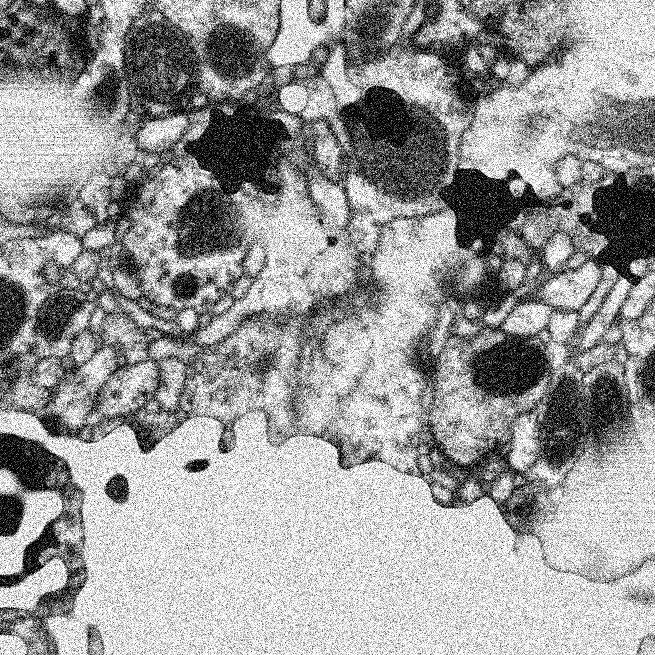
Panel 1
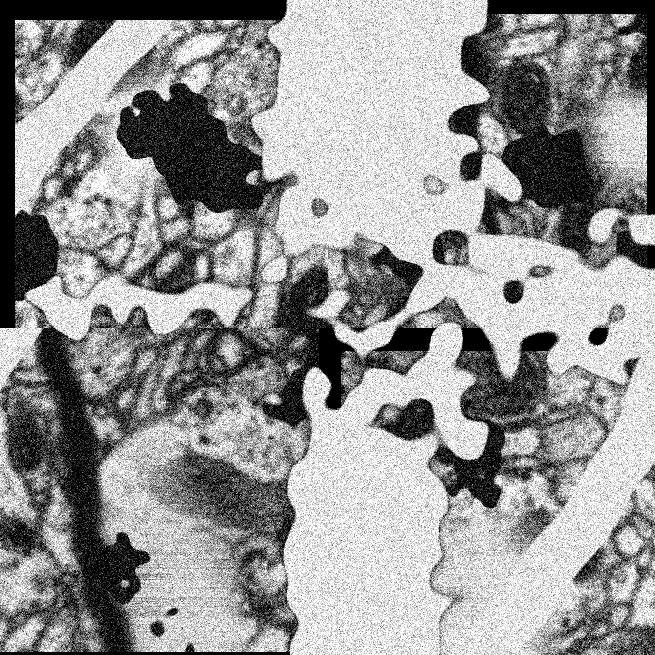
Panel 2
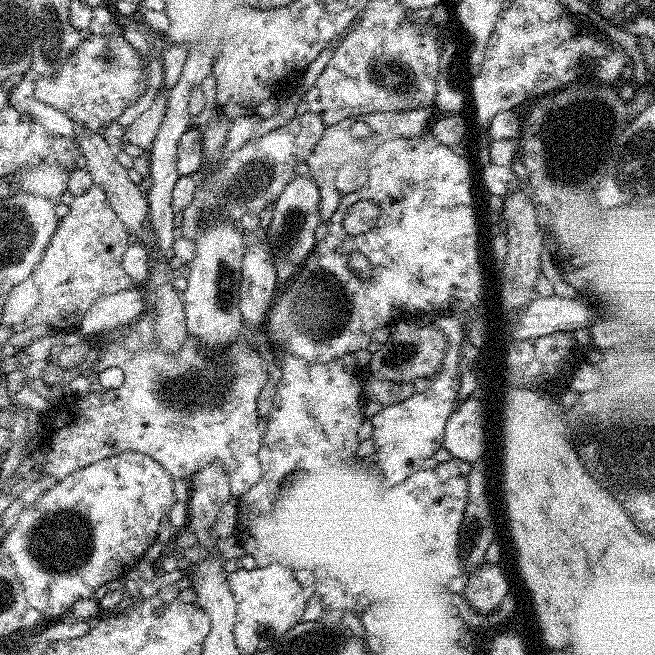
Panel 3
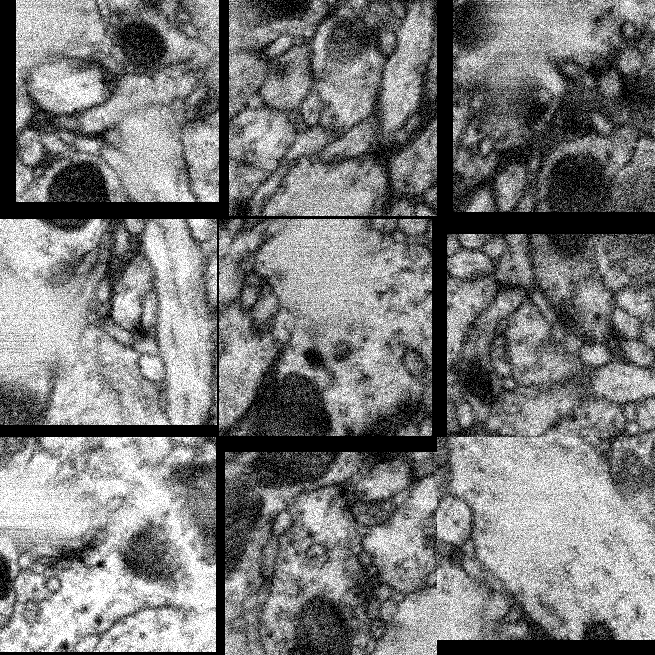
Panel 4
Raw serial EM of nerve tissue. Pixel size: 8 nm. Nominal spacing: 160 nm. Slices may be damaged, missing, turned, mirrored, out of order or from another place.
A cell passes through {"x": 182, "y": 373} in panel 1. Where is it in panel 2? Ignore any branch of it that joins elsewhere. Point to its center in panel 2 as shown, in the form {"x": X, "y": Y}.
{"x": 196, "y": 80}

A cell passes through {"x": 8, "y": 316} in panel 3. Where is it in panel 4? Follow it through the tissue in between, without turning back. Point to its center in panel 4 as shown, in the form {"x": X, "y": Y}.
{"x": 42, "y": 469}

